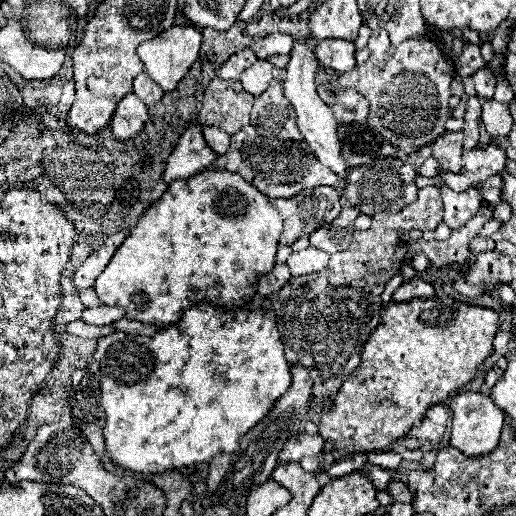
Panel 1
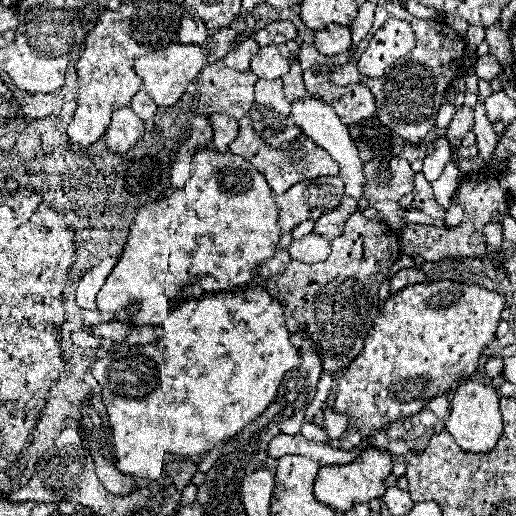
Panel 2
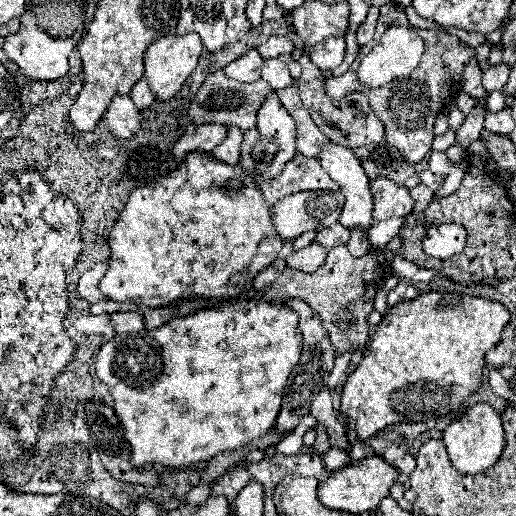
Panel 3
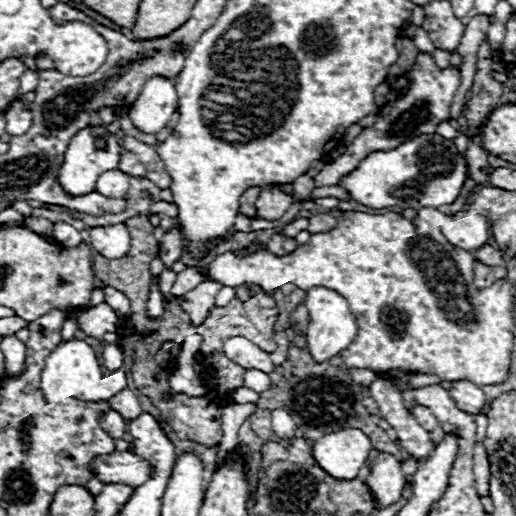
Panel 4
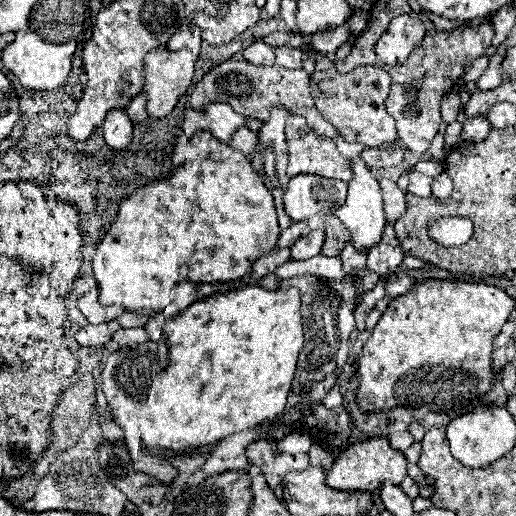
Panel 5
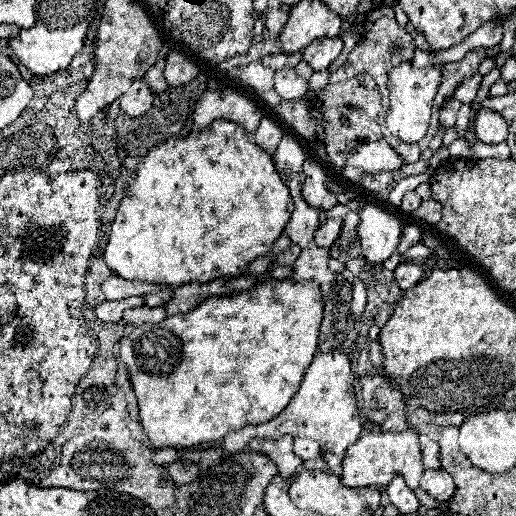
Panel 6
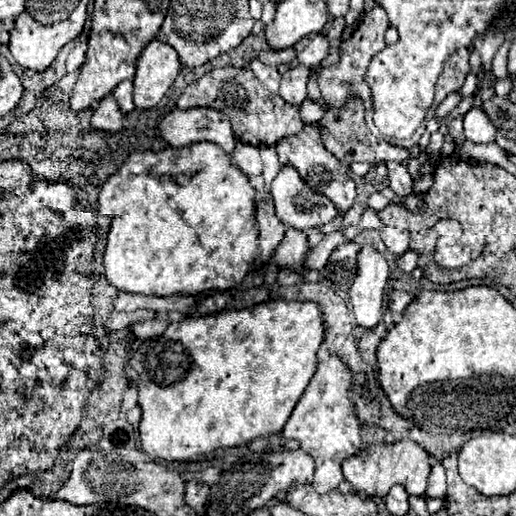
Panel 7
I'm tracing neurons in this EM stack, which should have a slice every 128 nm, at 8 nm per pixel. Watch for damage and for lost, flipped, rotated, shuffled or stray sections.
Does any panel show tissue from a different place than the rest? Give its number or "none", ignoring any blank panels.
4

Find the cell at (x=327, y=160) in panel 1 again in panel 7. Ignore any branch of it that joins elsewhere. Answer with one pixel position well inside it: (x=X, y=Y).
(x=373, y=271)

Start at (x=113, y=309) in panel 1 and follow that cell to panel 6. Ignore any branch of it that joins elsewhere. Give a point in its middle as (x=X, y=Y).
(x=144, y=315)

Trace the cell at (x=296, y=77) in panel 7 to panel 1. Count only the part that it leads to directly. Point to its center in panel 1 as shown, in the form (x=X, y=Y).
(x=256, y=80)

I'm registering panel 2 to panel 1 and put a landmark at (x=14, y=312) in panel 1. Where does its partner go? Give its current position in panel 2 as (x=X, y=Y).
(x=13, y=325)

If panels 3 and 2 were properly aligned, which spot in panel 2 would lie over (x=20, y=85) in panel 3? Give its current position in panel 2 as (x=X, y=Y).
(x=19, y=98)

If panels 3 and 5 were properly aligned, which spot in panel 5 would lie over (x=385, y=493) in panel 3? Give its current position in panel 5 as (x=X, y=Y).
(x=388, y=481)

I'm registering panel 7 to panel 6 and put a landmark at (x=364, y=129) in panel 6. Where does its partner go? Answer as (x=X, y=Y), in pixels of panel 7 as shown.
(x=357, y=124)

